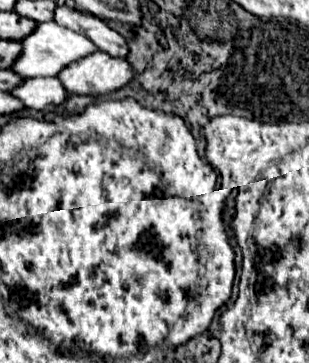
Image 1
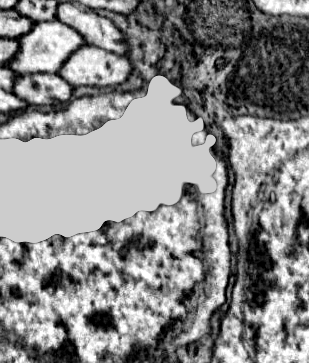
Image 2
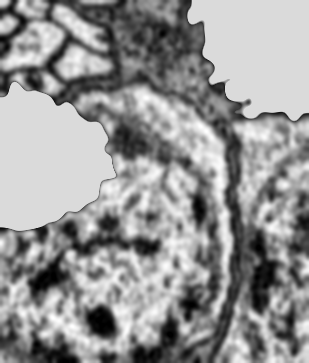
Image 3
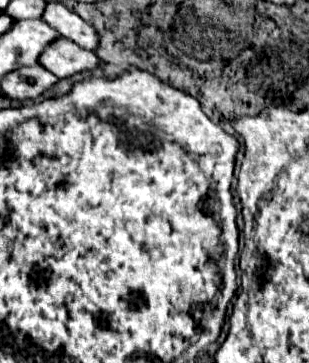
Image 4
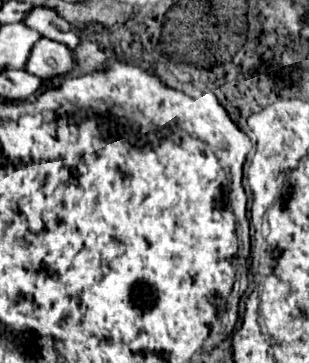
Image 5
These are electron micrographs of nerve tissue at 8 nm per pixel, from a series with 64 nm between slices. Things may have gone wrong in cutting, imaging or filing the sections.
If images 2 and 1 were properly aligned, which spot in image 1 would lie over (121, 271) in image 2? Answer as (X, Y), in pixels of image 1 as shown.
(130, 269)

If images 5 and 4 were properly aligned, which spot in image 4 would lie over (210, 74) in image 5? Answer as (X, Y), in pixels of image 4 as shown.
(218, 70)

